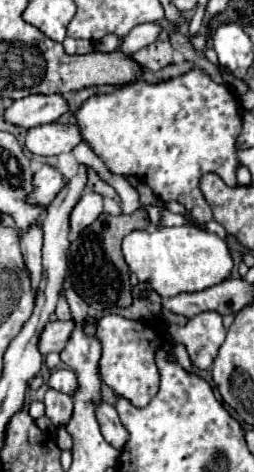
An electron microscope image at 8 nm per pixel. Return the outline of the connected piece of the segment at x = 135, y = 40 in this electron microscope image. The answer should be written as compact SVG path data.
M141 23L141 25L133 27L133 29L121 39L119 49L125 51L125 53L129 53L129 55L133 55L133 53L137 53L139 49L151 45L151 43L159 37L159 31L161 31L161 27L159 27L157 23Z

